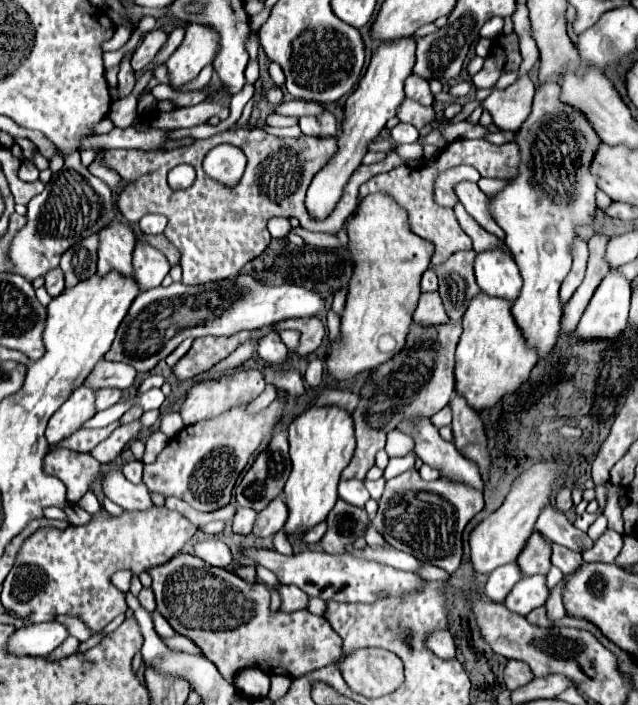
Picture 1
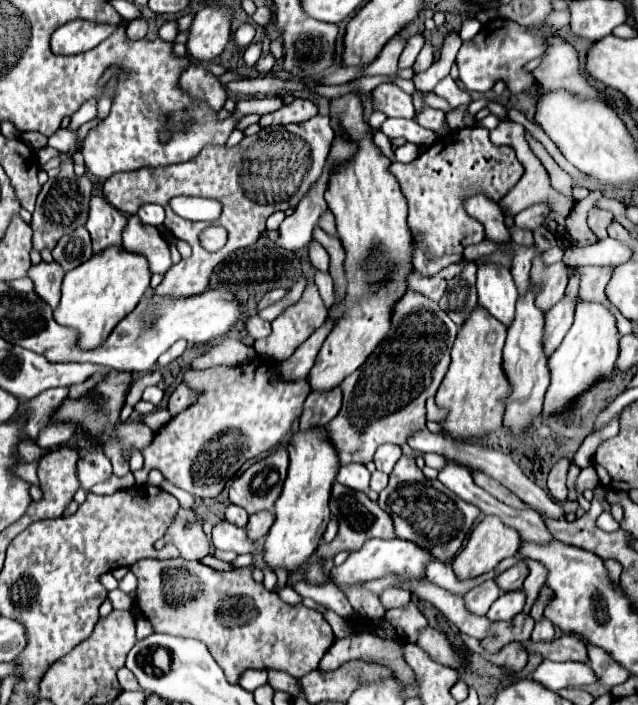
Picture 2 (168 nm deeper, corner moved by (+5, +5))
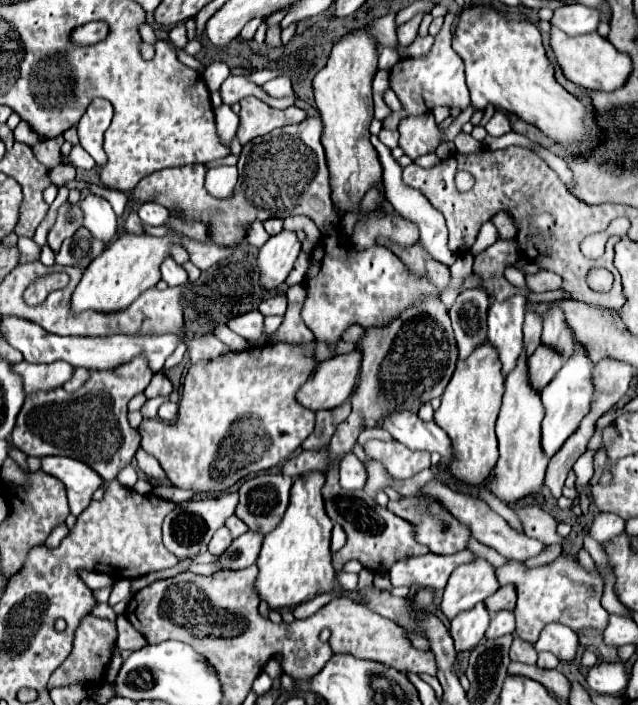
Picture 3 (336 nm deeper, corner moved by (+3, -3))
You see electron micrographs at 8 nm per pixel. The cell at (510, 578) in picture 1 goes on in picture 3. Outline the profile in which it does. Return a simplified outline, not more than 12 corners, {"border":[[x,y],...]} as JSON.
{"border":[[479,603],[451,621],[457,653],[471,651],[489,627]]}

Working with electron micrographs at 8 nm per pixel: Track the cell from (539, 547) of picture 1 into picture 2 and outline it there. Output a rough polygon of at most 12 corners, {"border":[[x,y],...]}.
{"border":[[517,561],[497,577],[501,591],[523,587],[527,563]]}

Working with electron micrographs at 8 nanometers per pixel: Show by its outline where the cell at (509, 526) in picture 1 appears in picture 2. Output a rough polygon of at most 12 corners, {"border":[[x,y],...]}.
{"border":[[497,515],[473,527],[455,555],[459,579],[491,571],[515,557],[519,531]]}

